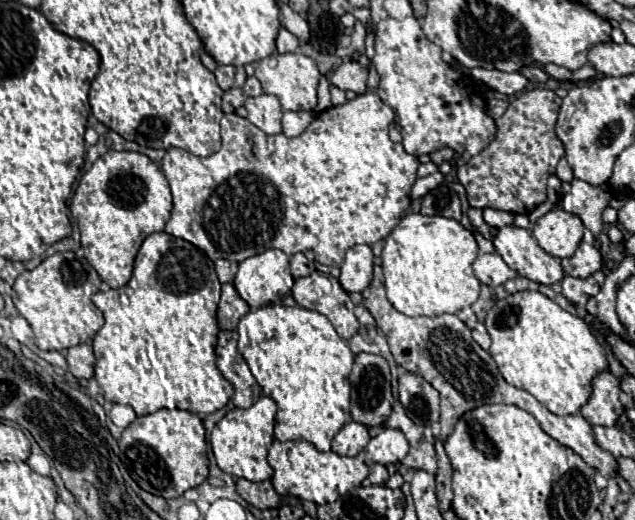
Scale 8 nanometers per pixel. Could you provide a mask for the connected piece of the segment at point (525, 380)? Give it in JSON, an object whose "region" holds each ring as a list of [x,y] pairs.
{"region":[[[524,290],[498,300],[484,326],[492,338],[490,354],[504,380],[530,392],[556,416],[580,412],[592,394],[594,376],[608,370],[606,352],[588,324],[540,292]]]}

